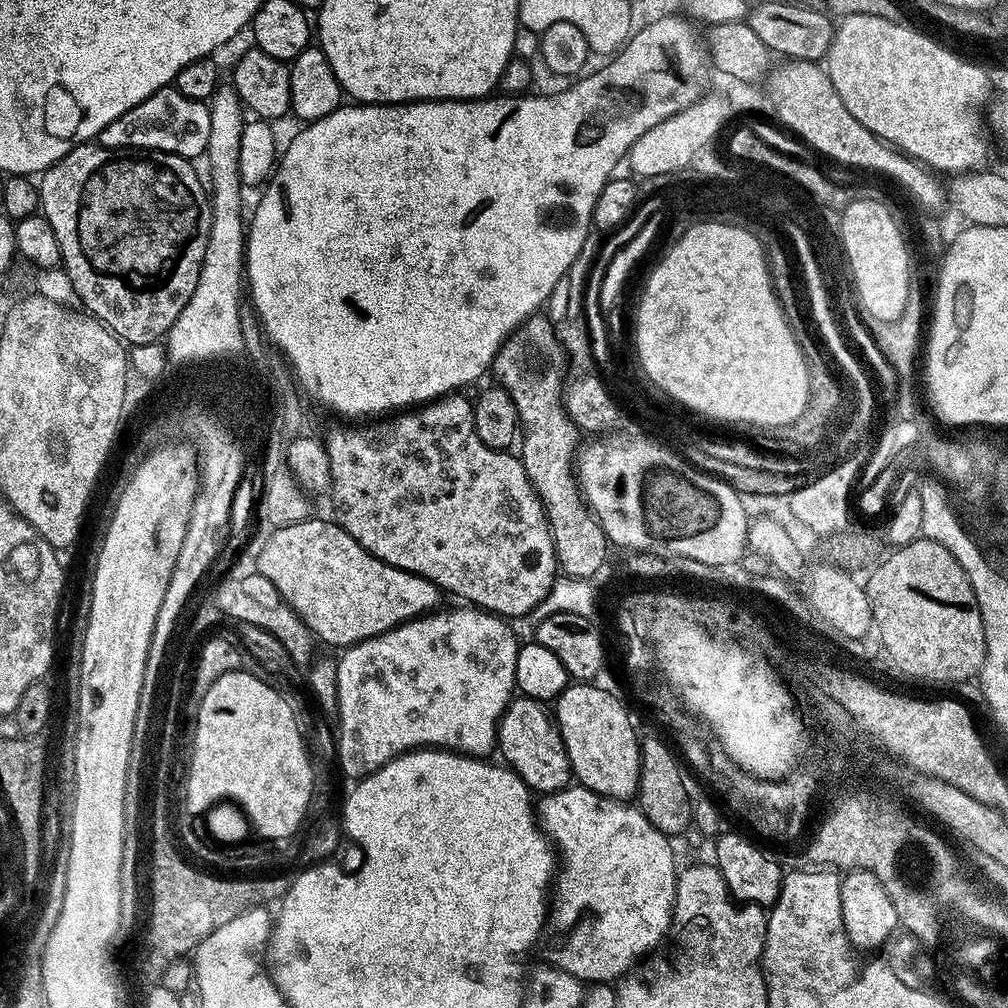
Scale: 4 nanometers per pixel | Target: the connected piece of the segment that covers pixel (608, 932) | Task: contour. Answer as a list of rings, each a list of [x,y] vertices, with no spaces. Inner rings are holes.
[[[569,786],[560,788],[556,792],[541,795],[534,811],[544,835],[552,841],[555,851],[558,853],[558,871],[554,877],[554,887],[550,892],[548,918],[546,921],[546,940],[548,936],[547,963],[554,965],[555,968],[566,970],[585,982],[619,981],[633,971],[641,961],[651,957],[665,943],[666,937],[669,935],[672,926],[672,907],[676,897],[676,877],[678,875],[678,863],[676,864],[676,856],[672,853],[673,841],[669,837],[663,836],[646,819],[639,807],[623,800],[612,800],[608,796],[598,794],[589,788]]]

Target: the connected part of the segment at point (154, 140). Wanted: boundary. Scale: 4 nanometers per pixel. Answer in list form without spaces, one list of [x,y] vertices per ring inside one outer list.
[[[169,86],[150,94],[138,106],[126,110],[110,126],[100,131],[98,143],[104,148],[169,152],[183,160],[195,161],[203,157],[210,139],[211,110],[202,100],[186,98],[175,86]]]

